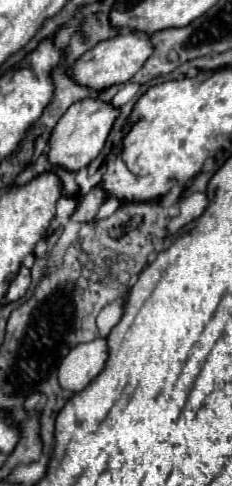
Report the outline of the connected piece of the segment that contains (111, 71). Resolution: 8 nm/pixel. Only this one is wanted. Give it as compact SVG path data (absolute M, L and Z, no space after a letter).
M134 30L118 32L114 38L96 44L90 52L86 52L78 58L78 64L74 64L74 80L78 80L78 84L86 84L86 88L94 88L98 92L102 92L102 88L110 88L114 84L124 84L142 68L142 64L150 58L152 50L154 48L148 40L148 34L134 32Z

